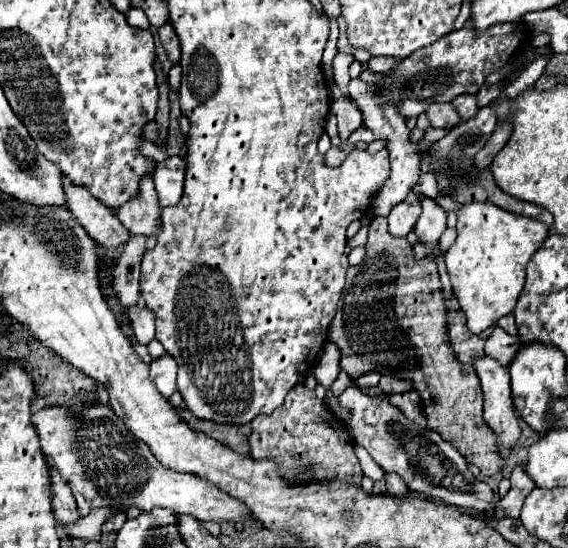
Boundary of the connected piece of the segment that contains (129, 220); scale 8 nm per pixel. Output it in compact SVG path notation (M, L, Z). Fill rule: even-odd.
M142 179L140 183L140 195L132 201L120 207L116 215L120 217L120 223L132 233L132 235L146 235L146 237L156 237L162 231L162 221L160 221L160 203L158 203L158 193L154 189L154 181Z

